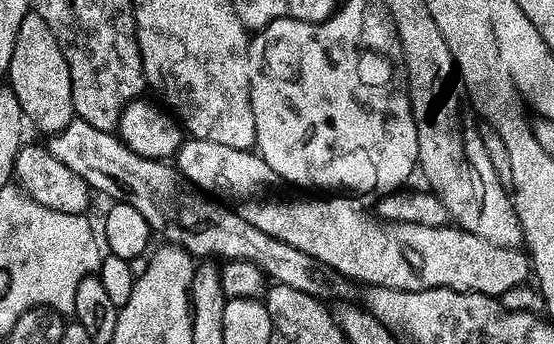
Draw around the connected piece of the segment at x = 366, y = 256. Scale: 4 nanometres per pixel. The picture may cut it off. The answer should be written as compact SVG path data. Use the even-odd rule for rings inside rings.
M185 138L174 157L177 171L197 190L217 197L221 203L229 206L250 225L294 245L302 253L317 259L324 267L329 267L336 274L349 281L357 279L360 285L370 287L389 287L395 291L425 291L431 287L449 287L455 291L473 291L498 297L506 289L521 286L530 275L530 259L520 247L494 245L469 231L462 231L455 225L435 227L434 225L414 225L413 223L395 223L381 219L371 210L363 211L357 200L336 193L331 197L317 197L312 193L293 193L286 189L284 179L277 176L267 165L259 152L246 149L233 149L230 145L206 141L204 138Z

